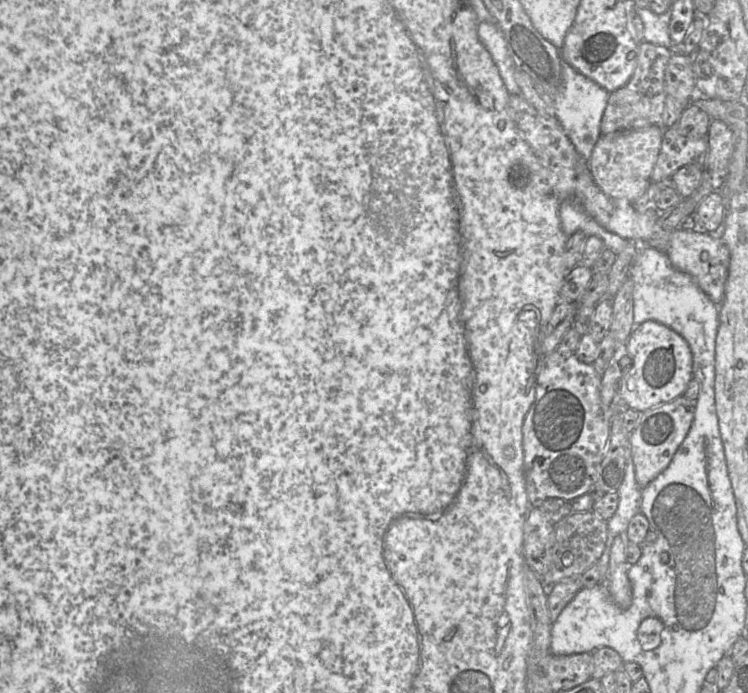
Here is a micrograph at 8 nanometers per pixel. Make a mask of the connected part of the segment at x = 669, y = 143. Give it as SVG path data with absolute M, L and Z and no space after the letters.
M676 126L664 130L661 149L651 174L651 182L659 182L688 164L704 163L708 149L706 138L688 138L681 135Z

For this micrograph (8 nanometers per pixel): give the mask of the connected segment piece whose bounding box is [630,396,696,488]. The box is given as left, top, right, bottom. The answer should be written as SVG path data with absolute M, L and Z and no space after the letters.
M680 396L641 413L636 428L630 433L635 476L641 488L648 485L670 464L675 452L690 430L695 408L696 400Z

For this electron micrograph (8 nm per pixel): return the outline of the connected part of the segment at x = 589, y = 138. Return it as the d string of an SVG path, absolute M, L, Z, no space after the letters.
M563 57L562 77L562 88L553 97L556 110L555 116L577 152L584 159L589 160L601 136L601 121L610 93L593 80L578 72L568 62L565 62Z

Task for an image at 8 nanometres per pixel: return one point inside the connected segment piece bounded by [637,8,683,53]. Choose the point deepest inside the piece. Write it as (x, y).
(656, 27)

